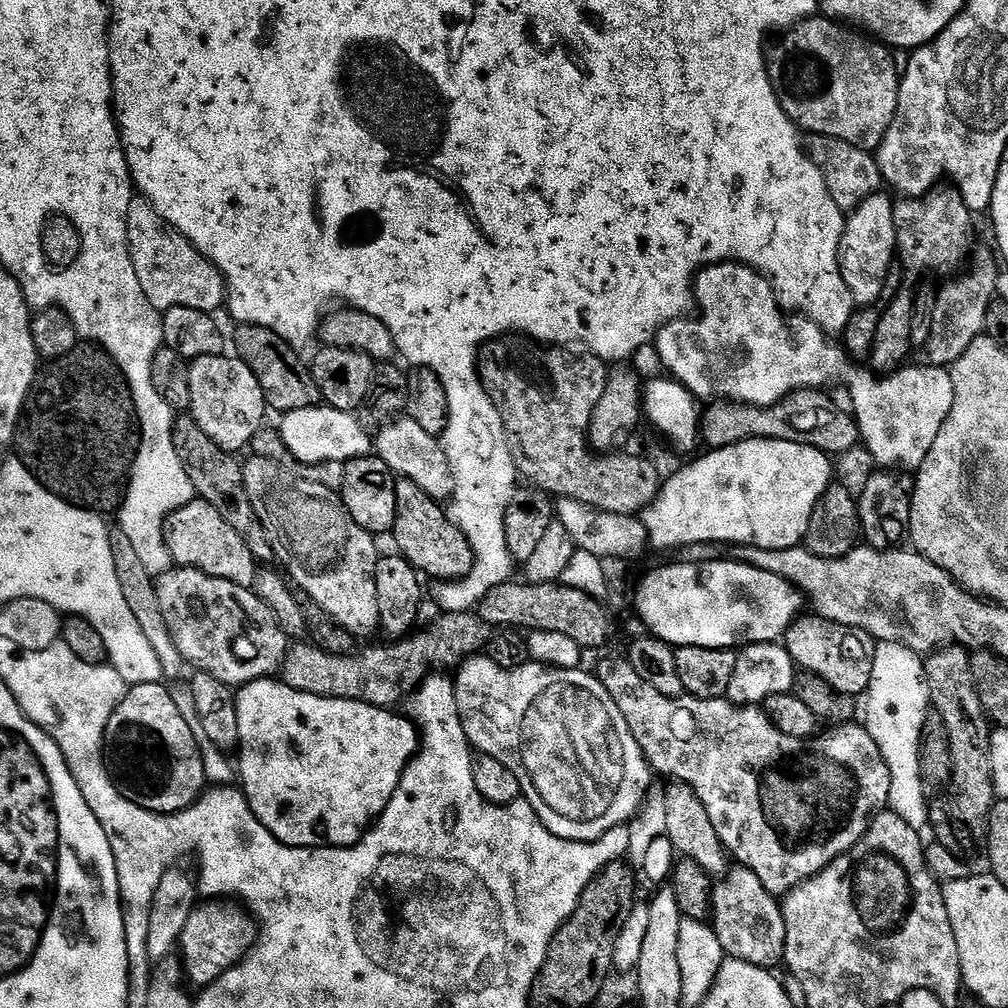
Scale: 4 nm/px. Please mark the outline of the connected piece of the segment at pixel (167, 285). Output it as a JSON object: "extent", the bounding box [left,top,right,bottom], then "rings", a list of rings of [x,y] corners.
{"extent":[130,207,226,313],"rings":[[[153,207],[140,208],[140,220],[144,222],[136,228],[136,250],[130,254],[133,268],[138,270],[149,302],[159,310],[169,308],[193,308],[199,312],[215,313],[216,307],[226,300],[226,285],[218,269],[185,236],[175,228],[154,230],[152,222],[164,222]]]}

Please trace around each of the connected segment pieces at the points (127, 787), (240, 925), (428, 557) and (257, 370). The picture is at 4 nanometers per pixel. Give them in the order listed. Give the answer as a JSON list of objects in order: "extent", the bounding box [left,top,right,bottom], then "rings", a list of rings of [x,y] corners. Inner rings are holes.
[{"extent":[107,715,180,812],"rings":[[[114,715],[111,716],[107,726],[107,737],[118,741],[118,750],[114,756],[120,762],[116,766],[118,774],[116,783],[121,794],[128,801],[152,812],[152,800],[164,800],[164,792],[168,792],[168,788],[176,784],[176,764],[180,764],[180,760],[176,760],[176,752],[172,752],[172,744],[168,744],[168,740],[164,740],[164,736],[156,732],[156,728],[148,728],[148,724],[136,724],[136,720],[116,720]]]},{"extent":[178,903,258,990],"rings":[[[197,903],[180,936],[178,955],[184,959],[184,972],[200,990],[216,981],[227,968],[240,963],[258,939],[257,927],[247,913],[239,907],[230,908],[222,904],[225,903]]]},{"extent":[394,478,472,581],"rings":[[[403,478],[396,485],[396,526],[394,537],[399,555],[412,564],[412,567],[425,577],[433,576],[433,581],[455,581],[467,576],[472,566],[470,542],[458,525],[452,524],[445,509],[439,503],[425,496],[411,480]]]},{"extent":[234,324,318,414],"rings":[[[246,324],[235,329],[236,344],[234,340],[234,352],[244,359],[244,368],[252,372],[258,378],[258,382],[264,391],[264,398],[269,409],[277,408],[277,413],[283,414],[293,412],[299,408],[311,408],[317,403],[318,389],[312,380],[312,374],[307,363],[300,361],[300,356],[288,345],[289,341],[285,337],[271,332],[269,328],[260,328],[257,324]]]}]

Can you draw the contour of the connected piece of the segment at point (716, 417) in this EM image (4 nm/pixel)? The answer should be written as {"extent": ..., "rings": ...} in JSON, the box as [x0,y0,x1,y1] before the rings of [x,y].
{"extent":[702,390,854,452],"rings":[[[816,390],[794,392],[787,400],[781,400],[770,408],[753,408],[734,402],[713,403],[702,412],[703,443],[705,440],[709,444],[707,447],[715,450],[737,444],[739,440],[779,440],[784,432],[796,432],[796,436],[804,436],[804,440],[816,440],[816,448],[822,452],[827,448],[844,448],[848,452],[848,444],[844,444],[844,440],[848,440],[848,432],[852,432],[854,424],[844,424],[844,428],[840,428],[840,436],[836,436],[836,432],[812,432],[812,428],[820,428],[820,416],[828,420],[828,411],[816,412],[812,404],[816,404]]]}

